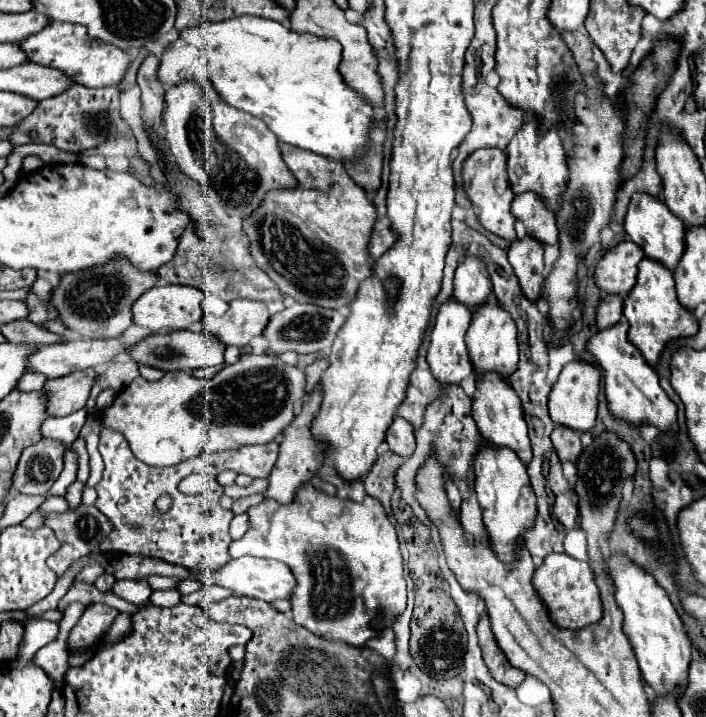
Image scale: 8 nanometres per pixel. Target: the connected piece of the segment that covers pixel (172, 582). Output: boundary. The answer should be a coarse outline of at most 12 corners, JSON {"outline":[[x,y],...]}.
{"outline":[[145,577],[151,589],[175,589],[179,579]]}

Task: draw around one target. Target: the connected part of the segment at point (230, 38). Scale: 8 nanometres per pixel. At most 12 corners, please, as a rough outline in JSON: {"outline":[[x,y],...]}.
{"outline":[[245,15],[181,31],[165,87],[211,81],[345,165],[375,115],[341,45]]}

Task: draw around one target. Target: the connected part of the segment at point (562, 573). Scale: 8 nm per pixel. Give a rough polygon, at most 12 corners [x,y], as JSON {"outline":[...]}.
{"outline":[[553,553],[533,587],[553,623],[581,629],[603,615],[587,561]]}

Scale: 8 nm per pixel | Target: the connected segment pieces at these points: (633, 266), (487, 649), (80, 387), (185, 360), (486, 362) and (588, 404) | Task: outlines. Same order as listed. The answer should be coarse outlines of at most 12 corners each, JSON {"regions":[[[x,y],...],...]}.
{"regions":[[[611,247],[595,279],[603,293],[627,295],[637,279],[641,247]],[[487,615],[477,625],[479,645],[493,679],[519,687],[525,679],[513,669],[491,633]],[[95,369],[47,379],[45,409],[63,417],[85,407]],[[203,331],[149,335],[131,359],[163,371],[223,365]],[[497,299],[475,307],[467,349],[477,375],[517,369],[513,317]],[[567,363],[549,393],[553,423],[589,431],[601,371]]]}

